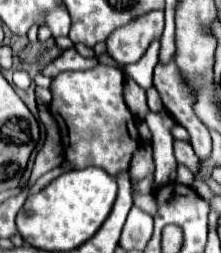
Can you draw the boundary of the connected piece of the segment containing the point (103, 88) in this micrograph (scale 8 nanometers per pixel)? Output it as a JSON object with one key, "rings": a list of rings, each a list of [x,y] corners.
{"rings":[[[96,64],[90,70],[62,72],[50,86],[52,104],[50,112],[60,126],[64,156],[74,168],[98,166],[110,176],[128,170],[132,152],[140,144],[136,120],[124,102],[124,74],[108,64]]]}

